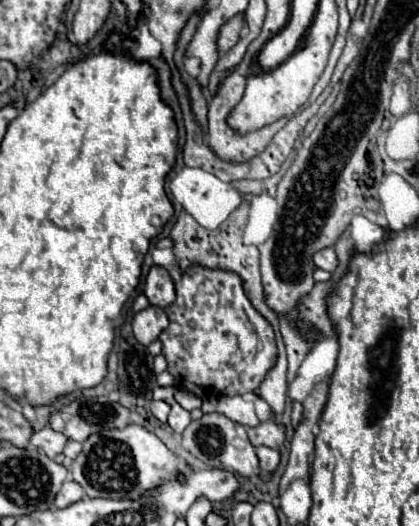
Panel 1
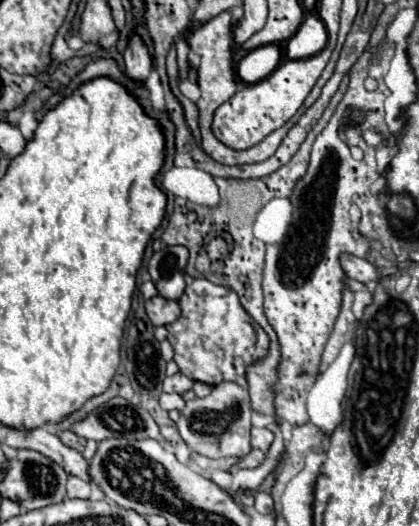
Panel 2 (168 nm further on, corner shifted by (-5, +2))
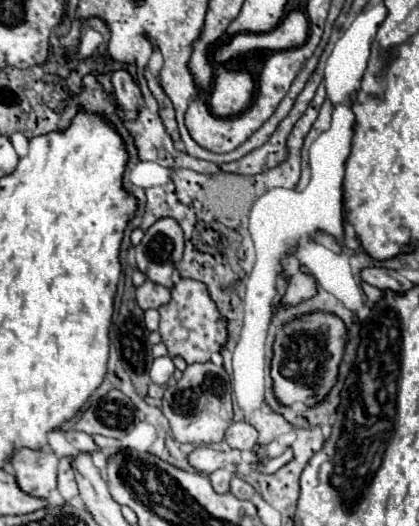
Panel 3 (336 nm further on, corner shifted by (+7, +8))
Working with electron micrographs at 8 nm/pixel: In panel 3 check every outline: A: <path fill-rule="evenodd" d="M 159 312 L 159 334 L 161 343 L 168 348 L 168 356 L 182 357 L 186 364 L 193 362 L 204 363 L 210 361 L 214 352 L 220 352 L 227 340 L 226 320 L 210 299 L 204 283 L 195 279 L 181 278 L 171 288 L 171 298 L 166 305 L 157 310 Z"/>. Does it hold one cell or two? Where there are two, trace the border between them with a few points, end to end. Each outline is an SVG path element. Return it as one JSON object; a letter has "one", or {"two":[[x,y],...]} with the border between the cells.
{"A":"one"}

